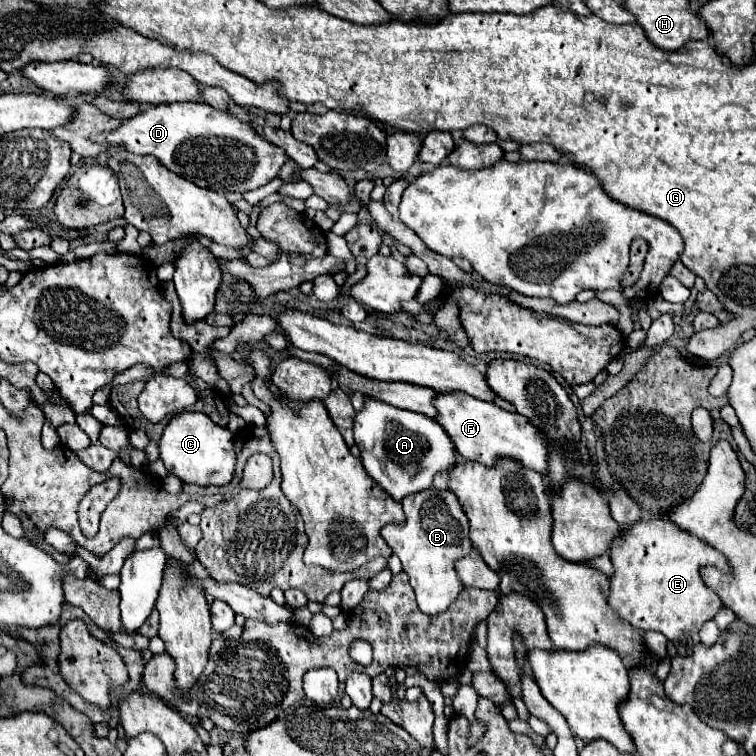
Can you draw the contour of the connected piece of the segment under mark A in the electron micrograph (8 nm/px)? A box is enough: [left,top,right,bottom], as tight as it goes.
[354,398,456,502]

